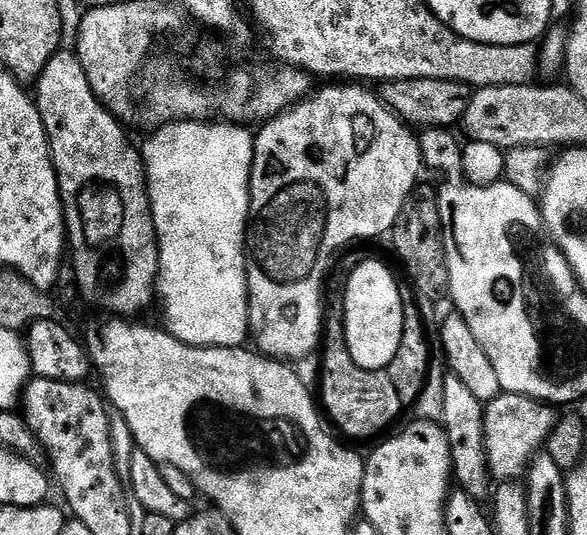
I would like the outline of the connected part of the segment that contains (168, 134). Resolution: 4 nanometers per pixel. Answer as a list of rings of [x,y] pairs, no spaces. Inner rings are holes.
[[[167,121],[162,124],[160,131],[155,131],[147,139],[147,144],[142,144],[141,154],[143,157],[143,170],[147,173],[147,196],[151,202],[151,212],[153,213],[153,225],[159,238],[159,281],[157,284],[157,303],[163,306],[163,319],[165,330],[177,341],[188,343],[191,347],[242,347],[249,339],[249,309],[247,308],[247,237],[249,234],[249,220],[251,217],[251,166],[255,156],[255,141],[252,132],[247,132],[243,125],[236,125],[231,121],[223,123],[207,123],[208,121]]]

